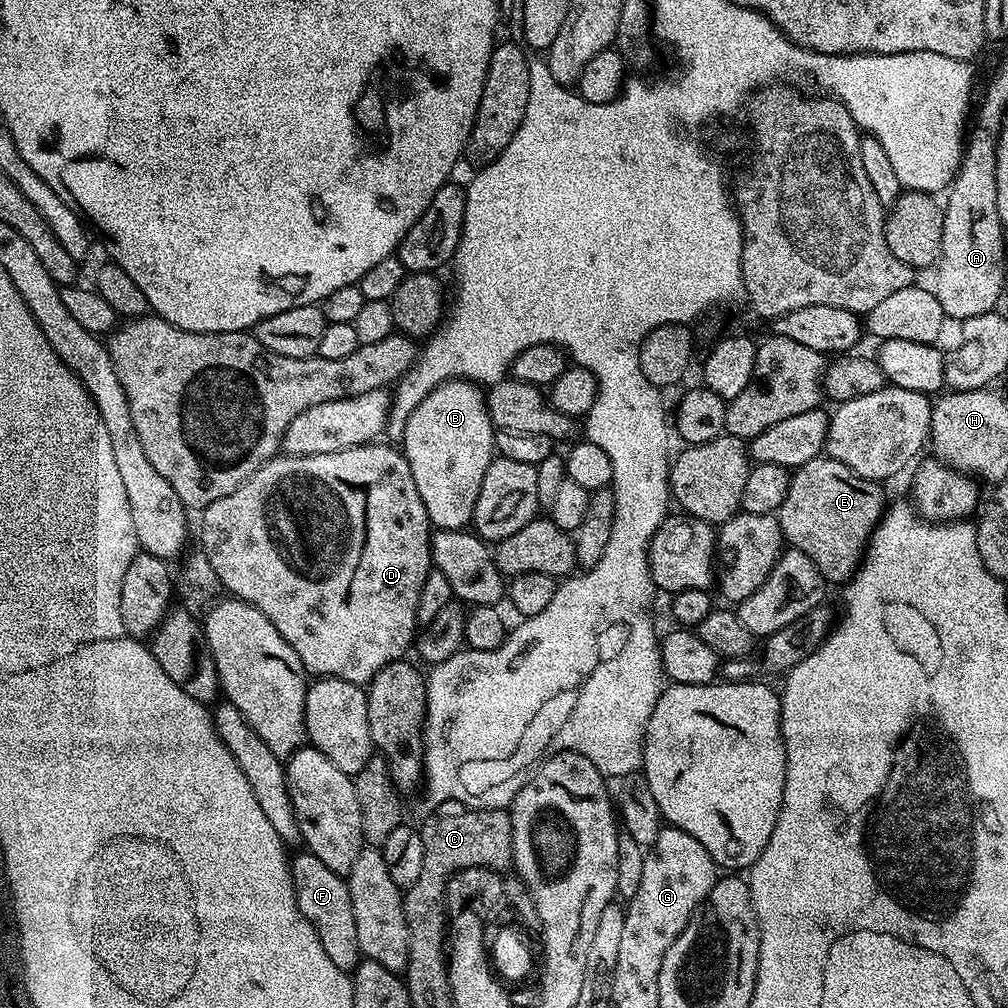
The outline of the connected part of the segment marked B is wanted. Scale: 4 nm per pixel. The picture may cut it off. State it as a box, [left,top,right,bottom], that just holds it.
[402,380,496,529]

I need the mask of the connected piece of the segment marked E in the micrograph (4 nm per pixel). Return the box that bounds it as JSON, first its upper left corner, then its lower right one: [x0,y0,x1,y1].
[778,454,886,585]

